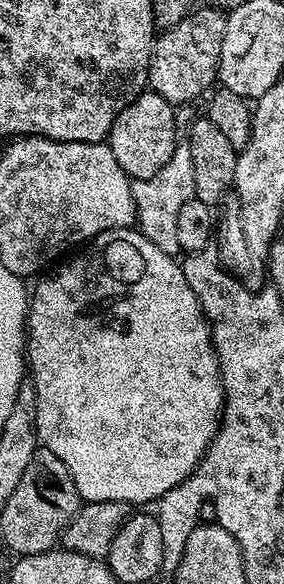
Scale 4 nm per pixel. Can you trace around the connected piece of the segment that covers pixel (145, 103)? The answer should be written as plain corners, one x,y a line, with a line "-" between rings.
153,90
143,91
124,110
120,110
116,122
110,127
108,143
112,154
116,154
116,162
131,181
152,178
152,174
158,173
168,158
172,158
180,135
174,112
175,105
160,98
160,94

